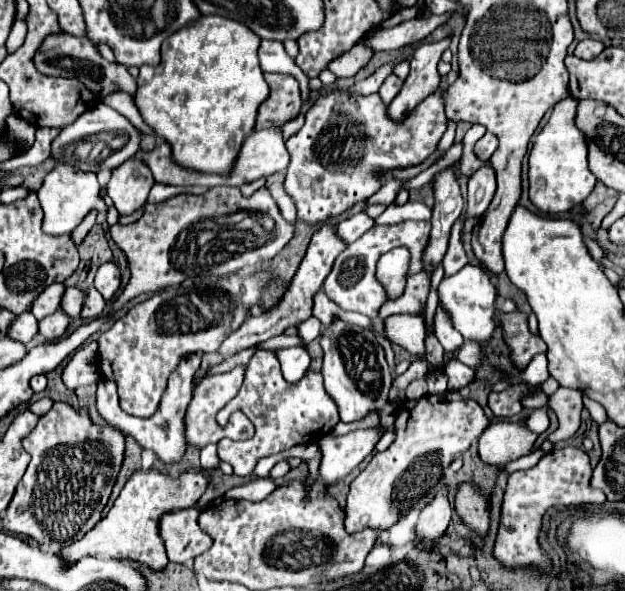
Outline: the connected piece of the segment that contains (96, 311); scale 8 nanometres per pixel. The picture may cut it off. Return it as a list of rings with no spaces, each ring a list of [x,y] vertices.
[[[91,286],[85,294],[85,302],[83,302],[83,310],[81,310],[81,318],[97,318],[105,308],[105,300],[103,296]]]

